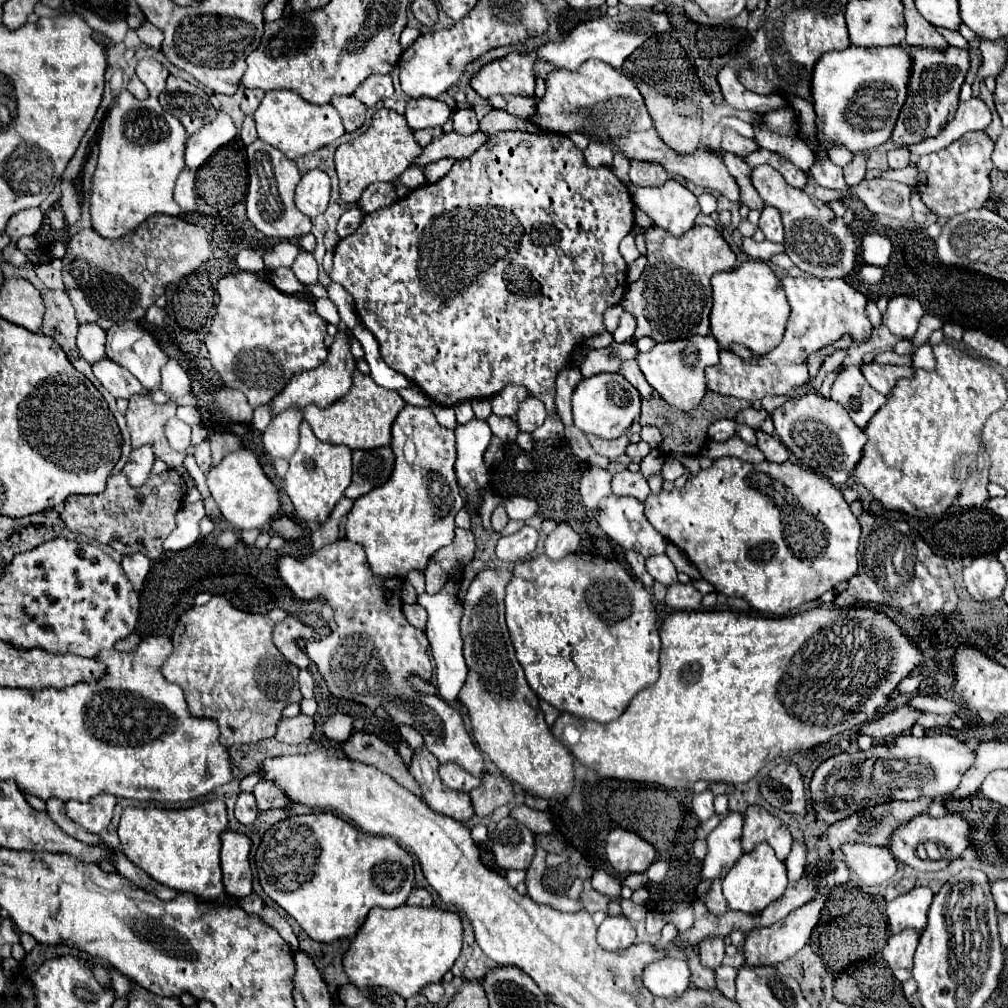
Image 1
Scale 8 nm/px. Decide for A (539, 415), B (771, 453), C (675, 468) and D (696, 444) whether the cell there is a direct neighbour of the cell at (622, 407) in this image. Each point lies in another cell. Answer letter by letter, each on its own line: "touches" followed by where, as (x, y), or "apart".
A: apart
B: apart
C: apart
D: touches (640, 409)

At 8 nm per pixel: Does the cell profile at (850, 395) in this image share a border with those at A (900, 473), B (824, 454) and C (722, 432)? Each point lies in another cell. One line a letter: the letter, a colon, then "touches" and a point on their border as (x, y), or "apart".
A: touches (876, 412)
B: touches (847, 412)
C: apart

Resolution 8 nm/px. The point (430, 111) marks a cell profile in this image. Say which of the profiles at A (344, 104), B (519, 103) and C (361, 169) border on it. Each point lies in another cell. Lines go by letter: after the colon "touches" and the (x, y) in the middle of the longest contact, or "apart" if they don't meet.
A: apart
B: apart
C: touches (407, 123)

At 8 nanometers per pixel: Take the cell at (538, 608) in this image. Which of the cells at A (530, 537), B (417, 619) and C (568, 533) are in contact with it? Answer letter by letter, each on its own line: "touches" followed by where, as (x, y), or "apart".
A: touches (523, 559)
B: apart
C: touches (560, 558)

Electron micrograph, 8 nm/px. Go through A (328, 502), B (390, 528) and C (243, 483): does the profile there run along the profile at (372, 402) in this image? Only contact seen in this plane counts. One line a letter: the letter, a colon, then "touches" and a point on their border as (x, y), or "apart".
A: touches (322, 440)
B: touches (393, 423)
C: apart

